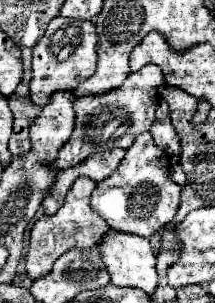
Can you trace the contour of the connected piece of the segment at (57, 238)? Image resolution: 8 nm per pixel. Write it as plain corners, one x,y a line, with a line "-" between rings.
80,177
74,181
70,191
66,193
64,205
54,215
40,217
30,231
30,245
26,253
26,275
30,279
38,279
50,273
52,263
70,249
90,249
100,241
100,233
108,229
104,219
90,209
90,195
94,191
94,181
88,177

